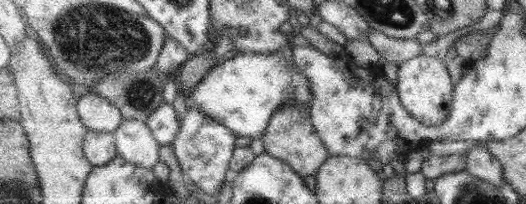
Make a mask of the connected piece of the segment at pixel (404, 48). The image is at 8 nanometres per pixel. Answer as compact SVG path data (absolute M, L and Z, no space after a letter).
M371 29L369 41L383 59L395 63L397 66L422 55L422 43L418 39L394 38L379 30Z

